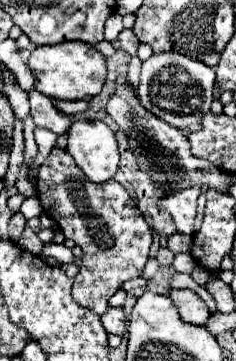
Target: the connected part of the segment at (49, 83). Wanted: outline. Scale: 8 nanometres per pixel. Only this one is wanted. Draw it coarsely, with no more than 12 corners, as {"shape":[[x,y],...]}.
{"shape":[[91,44],[37,46],[35,88],[53,100],[101,92],[107,66]]}

